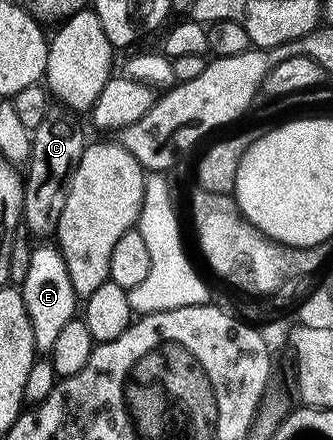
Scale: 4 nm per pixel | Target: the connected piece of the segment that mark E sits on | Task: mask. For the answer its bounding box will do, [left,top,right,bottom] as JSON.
[19,246,78,353]

